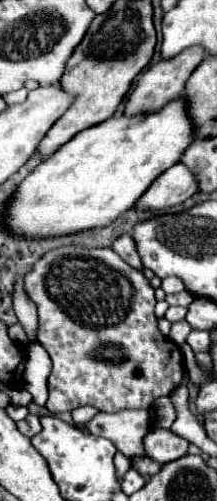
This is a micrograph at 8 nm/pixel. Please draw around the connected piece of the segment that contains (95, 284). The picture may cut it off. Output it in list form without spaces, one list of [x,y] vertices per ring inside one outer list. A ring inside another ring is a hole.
[[[71,245],[71,247],[59,247],[59,249],[53,249],[49,253],[45,253],[33,267],[31,273],[25,275],[25,291],[27,295],[31,297],[31,301],[37,305],[37,311],[39,311],[39,343],[45,347],[45,351],[49,353],[51,361],[53,361],[53,371],[49,375],[49,399],[47,399],[47,409],[55,415],[55,413],[63,413],[63,411],[73,411],[77,407],[83,407],[83,405],[91,405],[99,411],[107,411],[107,413],[117,413],[119,409],[149,409],[151,403],[157,399],[157,397],[163,397],[163,395],[169,395],[181,381],[183,377],[183,355],[179,351],[179,347],[165,335],[159,333],[157,329],[157,319],[155,319],[155,291],[149,283],[149,279],[133,269],[131,265],[127,265],[113,249],[93,249],[93,247],[77,247],[77,245]],[[109,347],[115,347],[119,351],[119,359],[117,361],[111,361],[111,359],[101,359],[97,357],[97,353],[101,349],[109,349]]]

